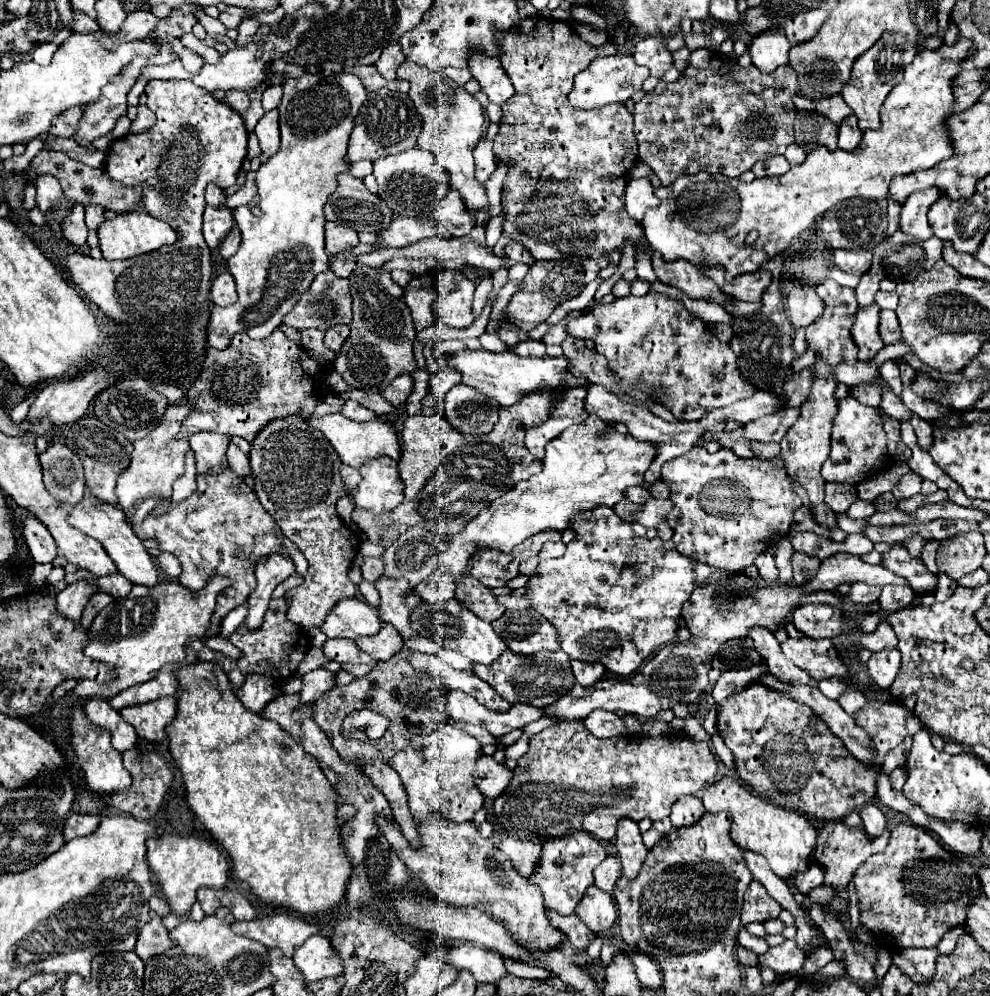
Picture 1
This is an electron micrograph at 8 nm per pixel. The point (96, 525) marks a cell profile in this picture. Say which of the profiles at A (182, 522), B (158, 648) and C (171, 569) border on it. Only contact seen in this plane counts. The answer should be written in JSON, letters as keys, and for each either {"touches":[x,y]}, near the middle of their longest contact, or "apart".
{"A":{"touches":[133,531]},"B":{"touches":[147,586]},"C":{"touches":[155,563]}}

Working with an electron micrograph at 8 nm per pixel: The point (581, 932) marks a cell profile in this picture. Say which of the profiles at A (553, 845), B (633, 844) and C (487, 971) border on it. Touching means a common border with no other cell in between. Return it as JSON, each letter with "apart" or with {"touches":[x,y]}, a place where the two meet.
{"A":{"touches":[559,912]},"B":"apart","C":"apart"}

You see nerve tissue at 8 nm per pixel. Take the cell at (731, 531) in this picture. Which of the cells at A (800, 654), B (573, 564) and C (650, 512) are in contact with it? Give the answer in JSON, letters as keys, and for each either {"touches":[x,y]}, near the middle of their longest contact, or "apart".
{"A":"apart","B":{"touches":[682,551]},"C":{"touches":[671,509]}}

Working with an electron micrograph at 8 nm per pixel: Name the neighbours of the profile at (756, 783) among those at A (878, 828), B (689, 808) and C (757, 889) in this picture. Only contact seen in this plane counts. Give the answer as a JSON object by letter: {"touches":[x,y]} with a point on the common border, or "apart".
{"A":{"touches":[864,804]},"B":"apart","C":"apart"}

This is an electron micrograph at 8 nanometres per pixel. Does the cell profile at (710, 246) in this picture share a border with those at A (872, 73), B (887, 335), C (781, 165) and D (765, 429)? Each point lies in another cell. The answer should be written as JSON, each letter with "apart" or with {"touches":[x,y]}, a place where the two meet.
{"A":{"touches":[887,97]},"B":"apart","C":{"touches":[775,175]},"D":"apart"}

